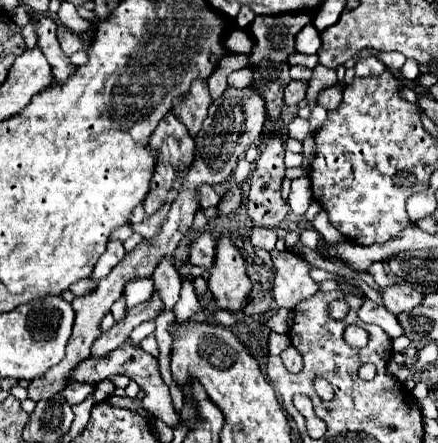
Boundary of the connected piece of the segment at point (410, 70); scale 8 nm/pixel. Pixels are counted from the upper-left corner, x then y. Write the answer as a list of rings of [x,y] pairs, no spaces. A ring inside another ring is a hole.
[[[408,59],[408,61],[404,63],[404,67],[402,67],[402,77],[404,77],[406,81],[414,81],[418,75],[420,75],[418,63],[416,63],[414,59]]]

